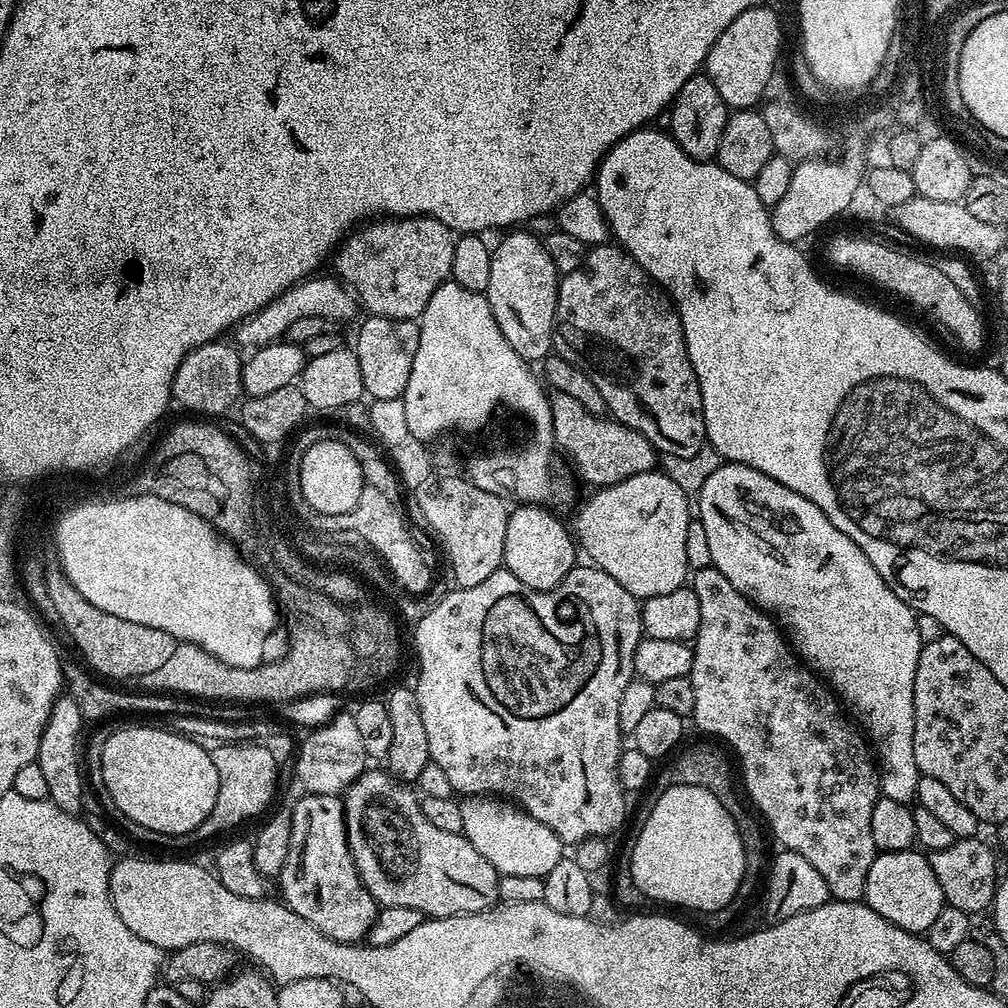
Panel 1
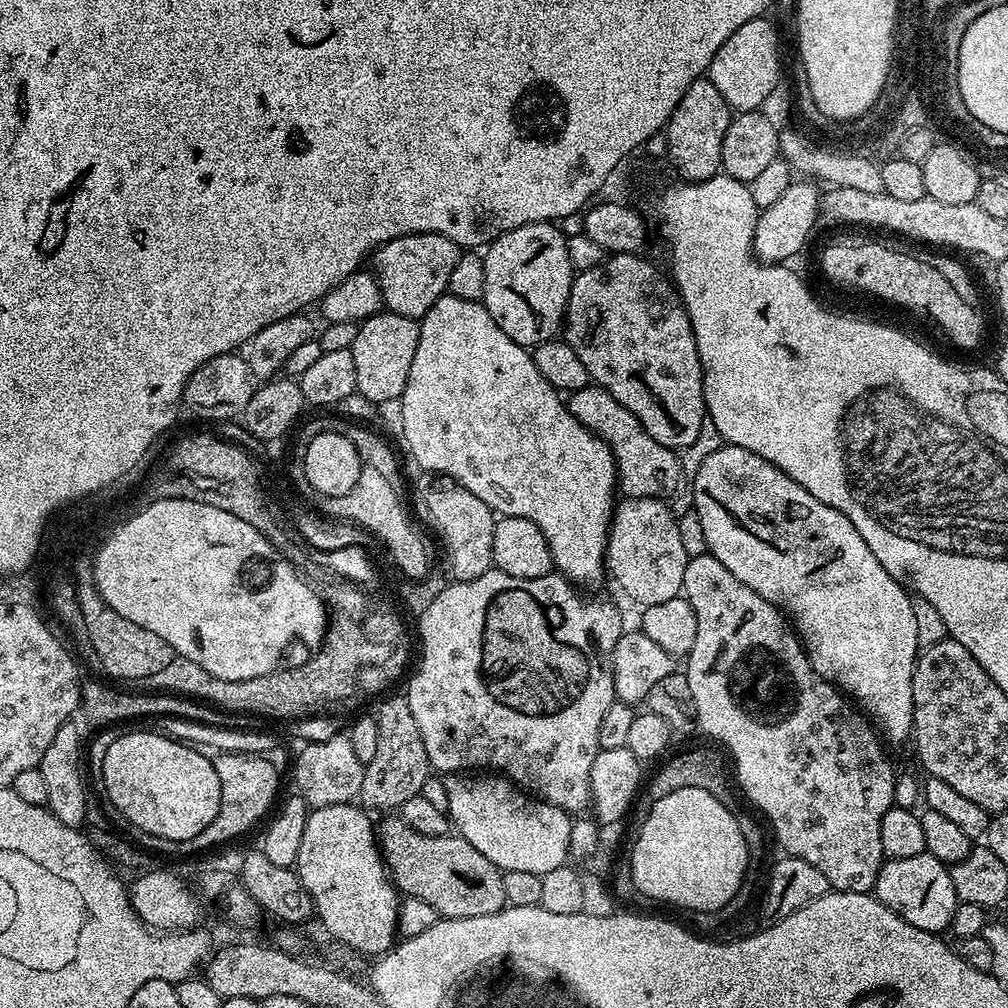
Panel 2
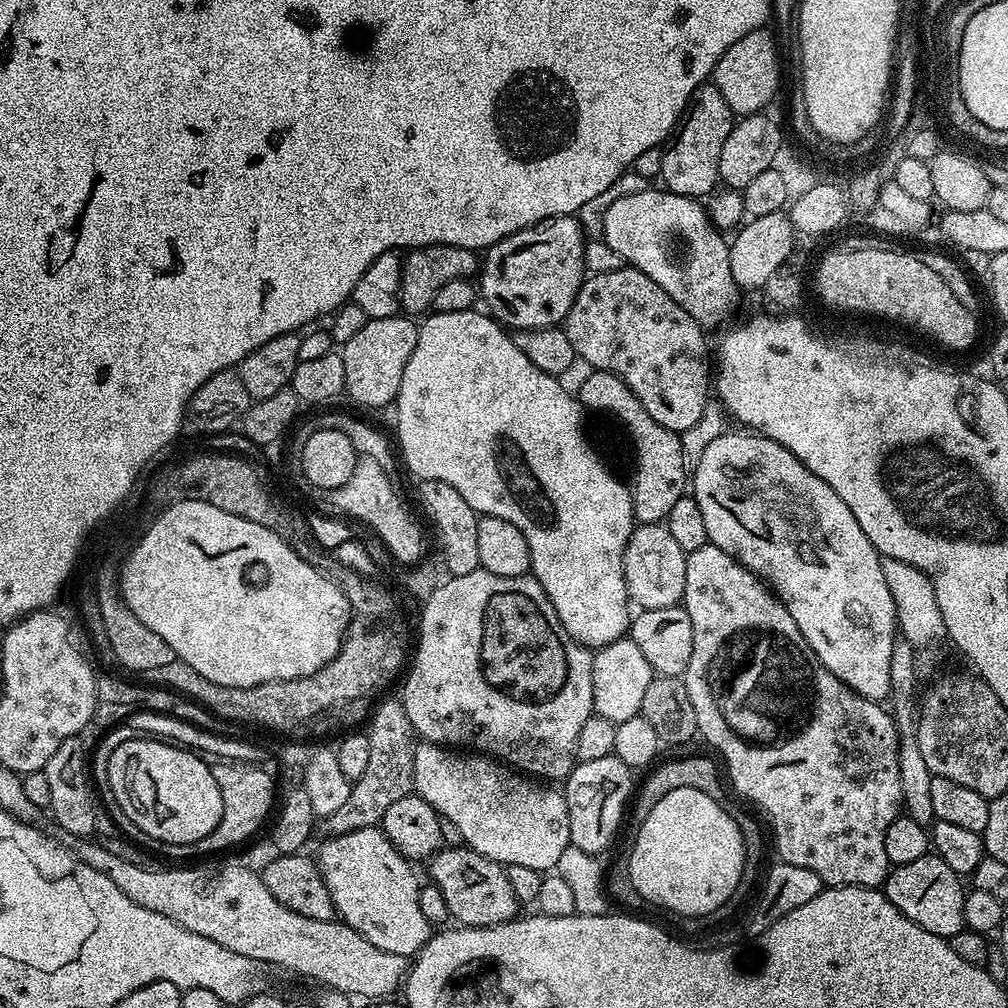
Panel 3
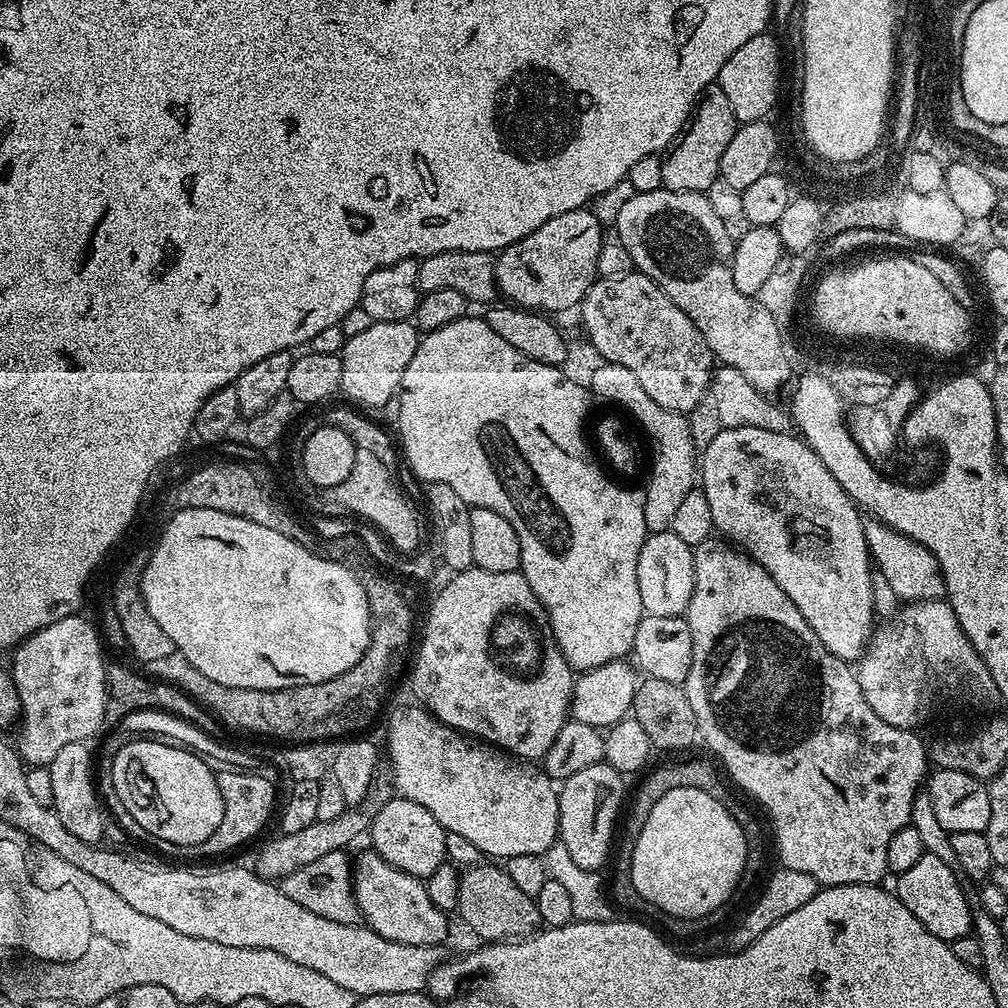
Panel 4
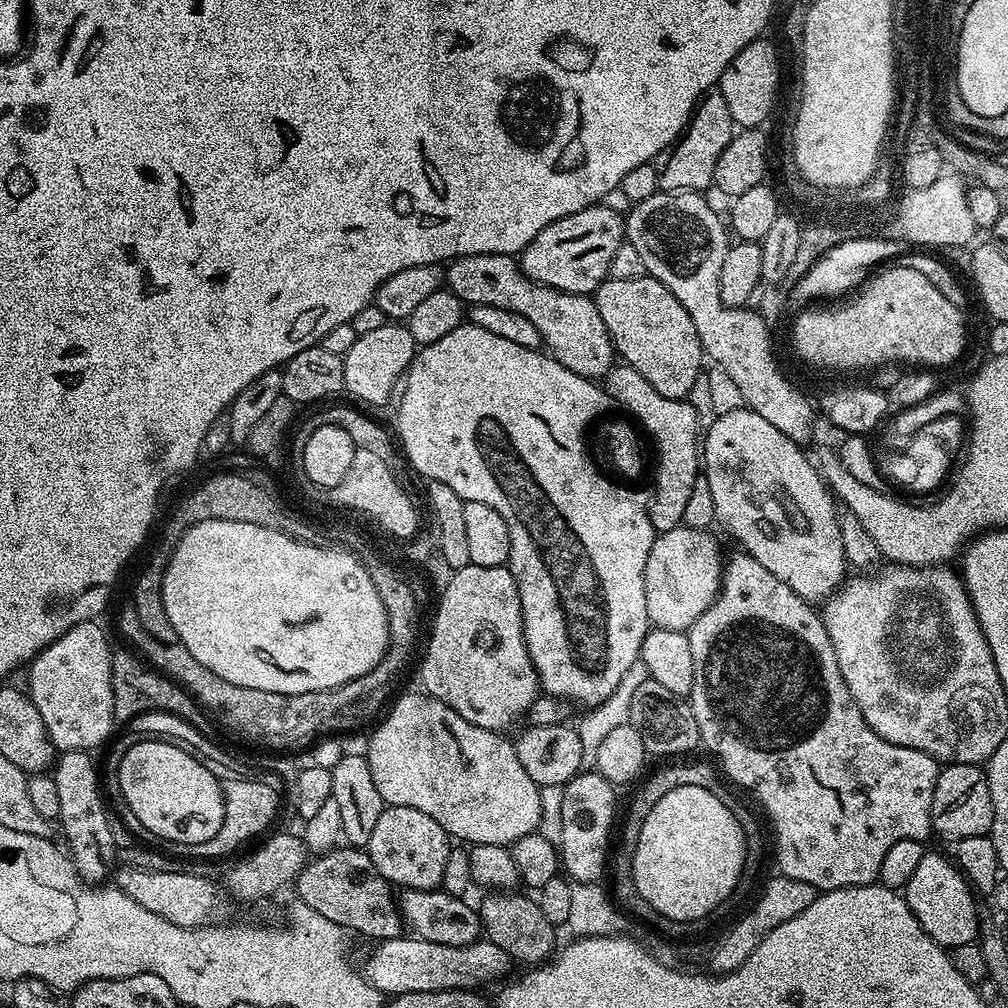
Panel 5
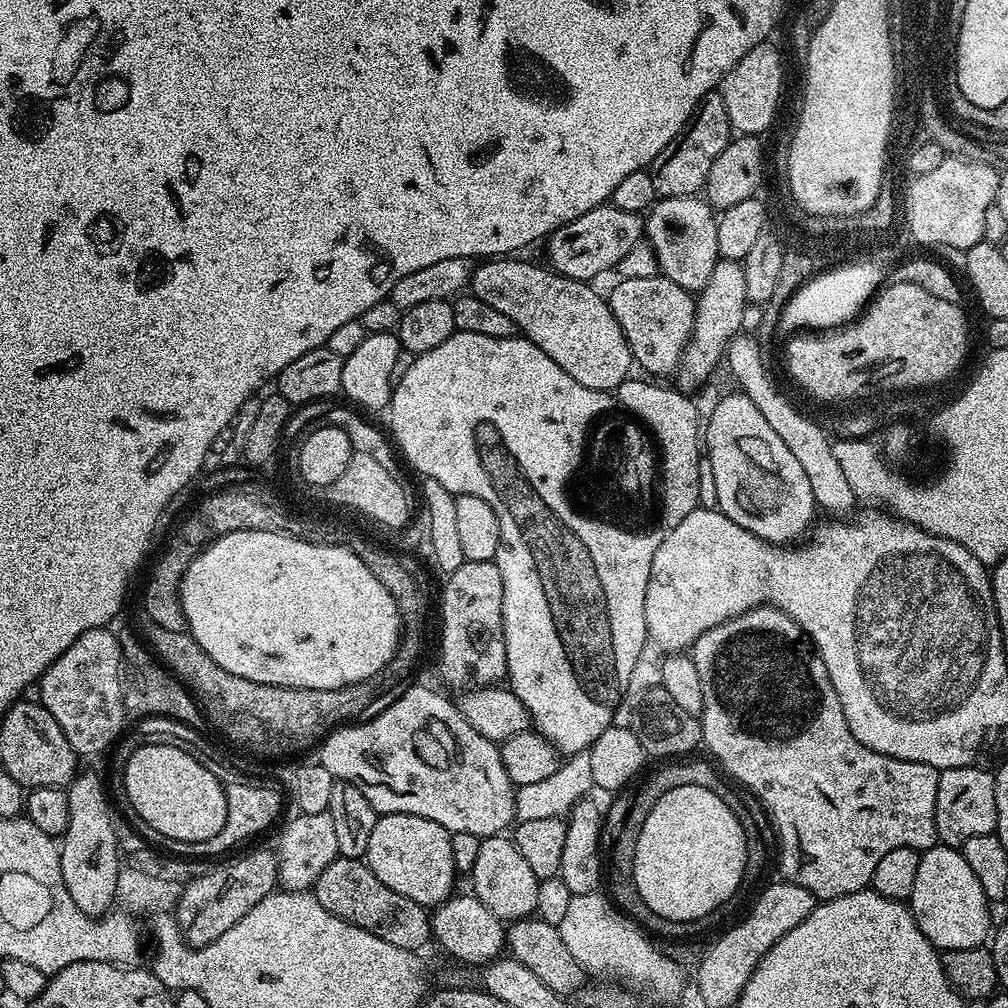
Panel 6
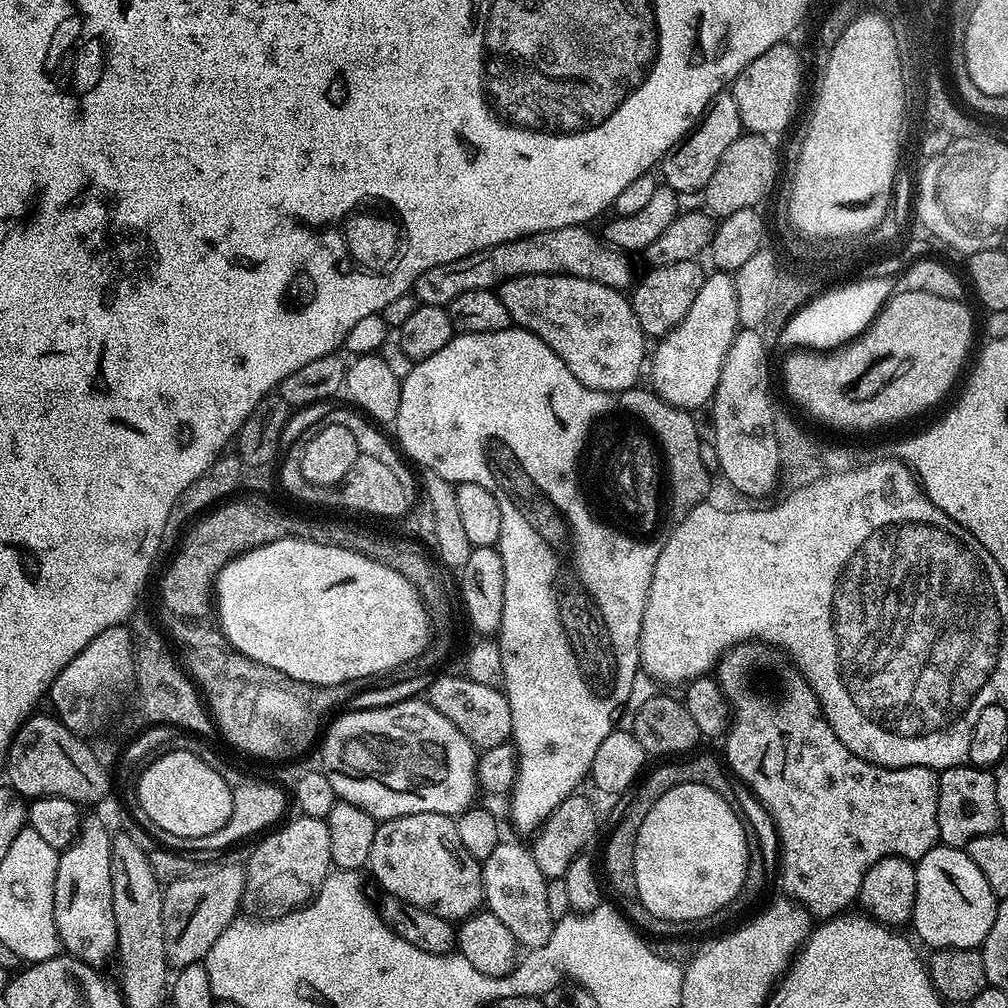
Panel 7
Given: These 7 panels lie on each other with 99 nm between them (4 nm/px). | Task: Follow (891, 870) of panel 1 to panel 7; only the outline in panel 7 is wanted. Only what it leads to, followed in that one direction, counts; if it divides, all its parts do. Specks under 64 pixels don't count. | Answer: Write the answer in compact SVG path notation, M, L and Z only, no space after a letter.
M937 843L936 847L929 848L928 853L920 860L915 861L916 877L918 878L918 890L914 898L914 910L910 921L911 927L916 927L916 932L920 935L919 943L921 945L929 944L929 949L937 948L974 948L979 949L983 945L986 934L990 934L990 926L994 926L994 918L996 917L996 905L998 898L990 890L990 886L986 883L986 877L982 875L982 870L978 870L978 866L974 866L974 862L970 862L967 851L963 848L952 848L949 844Z

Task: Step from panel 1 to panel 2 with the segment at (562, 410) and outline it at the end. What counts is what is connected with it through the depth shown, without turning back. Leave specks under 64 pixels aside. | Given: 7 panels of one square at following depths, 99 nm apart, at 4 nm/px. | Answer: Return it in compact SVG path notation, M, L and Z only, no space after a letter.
M599 386L579 388L567 397L566 407L582 426L586 426L594 435L608 444L612 457L616 460L616 478L619 491L628 498L669 498L680 488L682 473L680 471L680 457L673 449L662 446L662 442L654 442L650 434L614 398L606 389Z

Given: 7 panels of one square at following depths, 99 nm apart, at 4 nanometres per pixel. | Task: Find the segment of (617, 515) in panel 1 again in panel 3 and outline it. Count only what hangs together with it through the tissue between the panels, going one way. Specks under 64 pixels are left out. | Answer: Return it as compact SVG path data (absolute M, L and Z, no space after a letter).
M637 523L624 551L624 577L629 601L640 610L679 605L684 599L686 586L685 555L663 523Z

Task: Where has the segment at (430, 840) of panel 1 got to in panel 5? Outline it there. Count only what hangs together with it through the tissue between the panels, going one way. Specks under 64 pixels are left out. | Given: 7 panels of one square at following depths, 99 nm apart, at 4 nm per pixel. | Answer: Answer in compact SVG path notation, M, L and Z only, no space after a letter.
M496 890L478 904L482 932L487 939L494 942L494 946L502 946L506 954L513 961L520 960L524 966L536 966L547 961L557 951L556 944L557 925L546 922L542 910L531 895L519 896L516 890Z

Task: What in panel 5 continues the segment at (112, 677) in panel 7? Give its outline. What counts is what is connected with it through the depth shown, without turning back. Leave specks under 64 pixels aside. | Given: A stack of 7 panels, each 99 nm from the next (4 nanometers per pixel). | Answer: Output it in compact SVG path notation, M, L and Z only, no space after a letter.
M87 620L66 630L62 638L41 650L27 669L26 691L38 706L38 714L42 714L57 753L93 750L113 735L112 724L117 723L112 689L113 649L108 648L108 636L98 625Z

